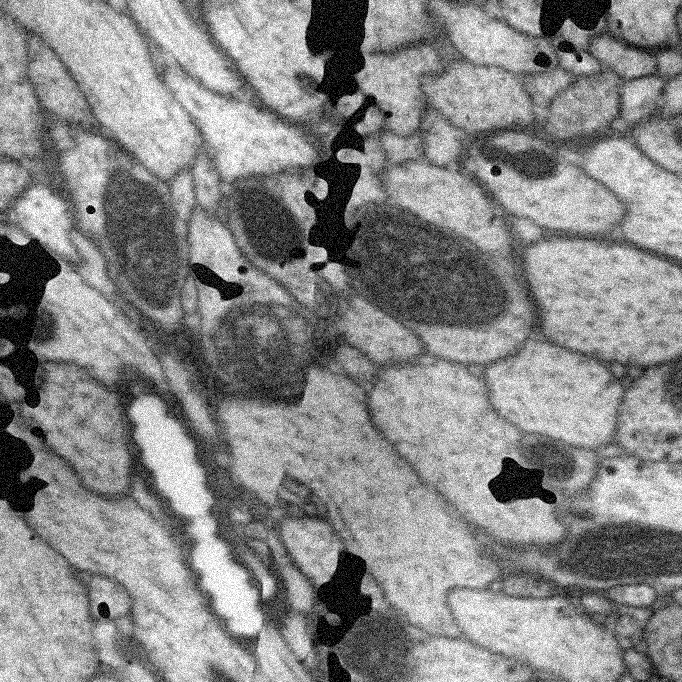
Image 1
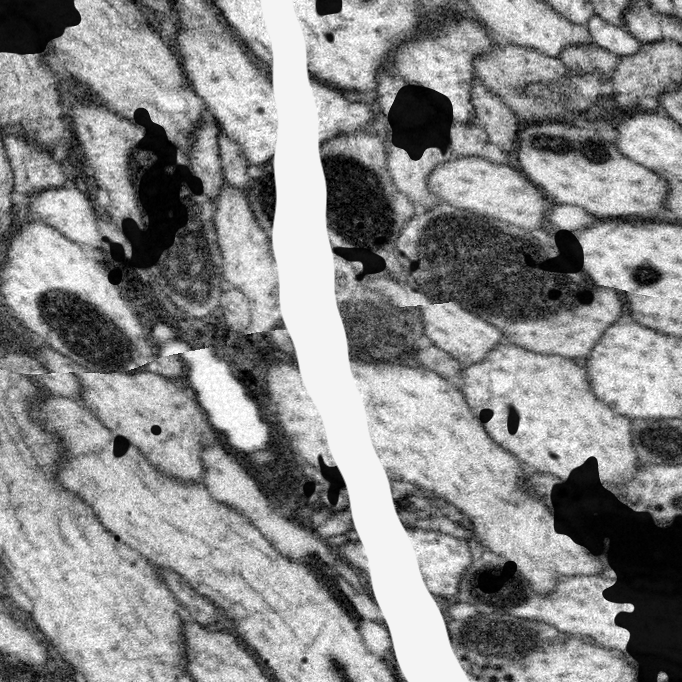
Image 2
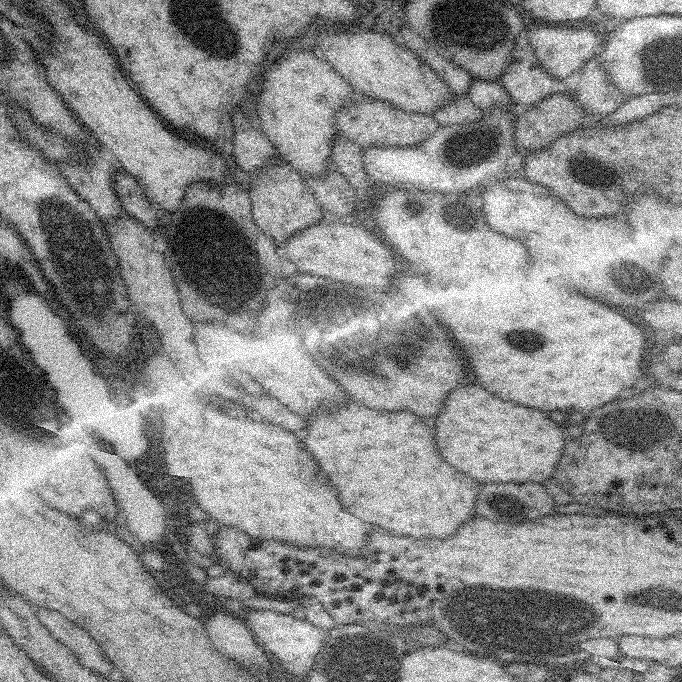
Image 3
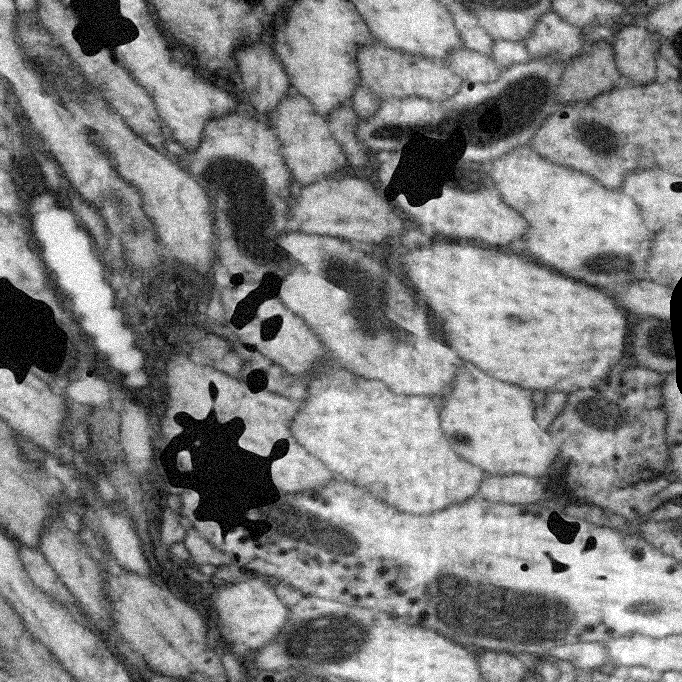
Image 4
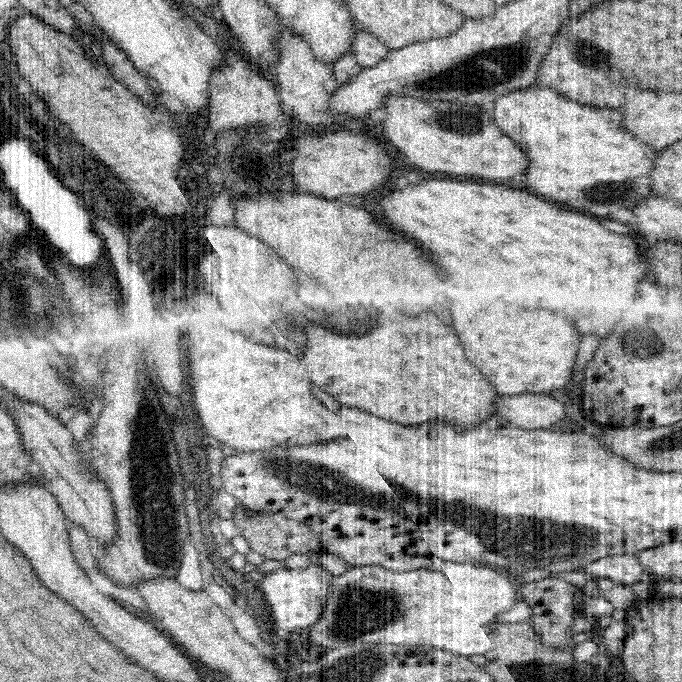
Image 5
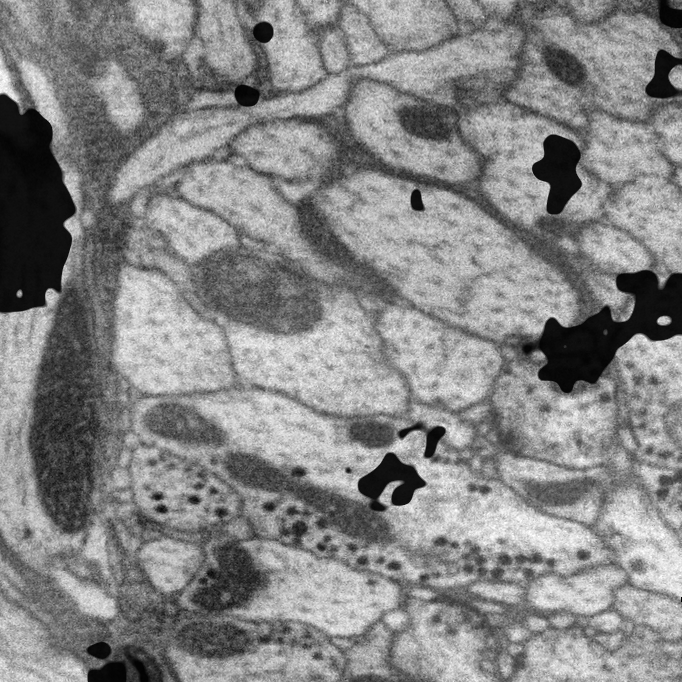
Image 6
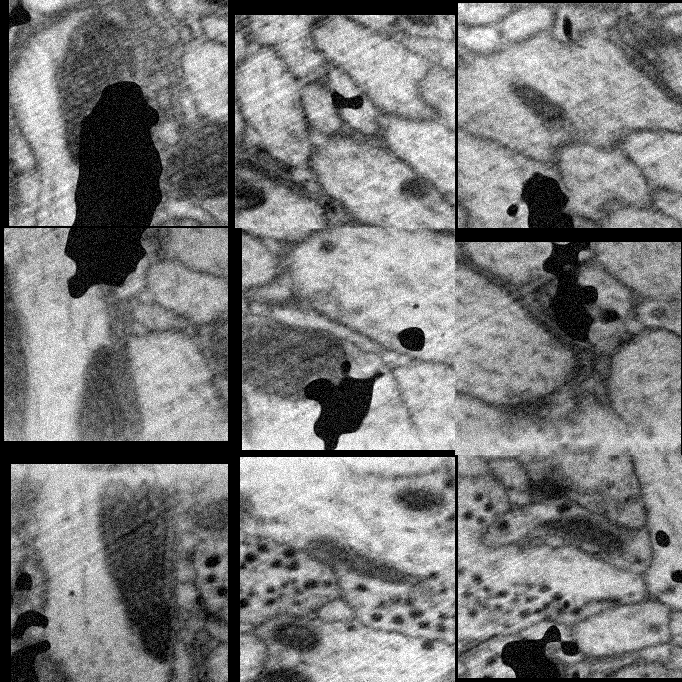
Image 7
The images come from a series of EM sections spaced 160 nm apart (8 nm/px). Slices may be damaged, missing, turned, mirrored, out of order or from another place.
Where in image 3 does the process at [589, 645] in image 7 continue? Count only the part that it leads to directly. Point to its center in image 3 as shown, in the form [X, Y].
[678, 650]

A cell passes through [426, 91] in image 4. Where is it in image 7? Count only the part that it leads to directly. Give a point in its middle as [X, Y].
[387, 71]

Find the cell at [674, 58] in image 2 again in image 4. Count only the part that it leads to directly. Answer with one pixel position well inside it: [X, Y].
[594, 71]

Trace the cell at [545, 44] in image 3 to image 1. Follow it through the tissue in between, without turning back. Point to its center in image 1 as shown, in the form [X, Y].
[645, 19]

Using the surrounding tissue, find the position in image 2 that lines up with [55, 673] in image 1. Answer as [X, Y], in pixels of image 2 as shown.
[180, 681]

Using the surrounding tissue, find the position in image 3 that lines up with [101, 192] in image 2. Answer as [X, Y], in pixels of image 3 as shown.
[21, 247]

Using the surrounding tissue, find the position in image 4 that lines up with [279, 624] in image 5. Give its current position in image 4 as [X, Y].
[206, 646]

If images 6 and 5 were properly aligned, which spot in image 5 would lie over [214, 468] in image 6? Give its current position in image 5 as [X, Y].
[304, 507]

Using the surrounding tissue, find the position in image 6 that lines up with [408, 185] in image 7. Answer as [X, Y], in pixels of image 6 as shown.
[395, 106]

